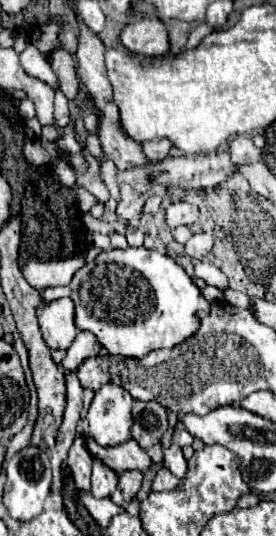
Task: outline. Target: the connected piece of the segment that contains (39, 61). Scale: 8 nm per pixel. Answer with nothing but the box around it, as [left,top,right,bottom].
[19,44,57,88]

